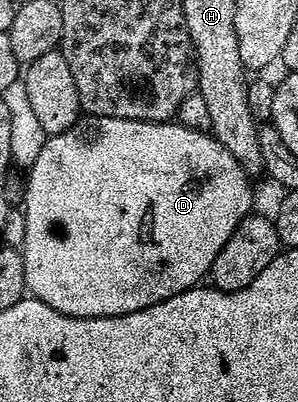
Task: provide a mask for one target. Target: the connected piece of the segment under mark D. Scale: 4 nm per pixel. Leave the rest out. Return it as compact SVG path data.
M93 115L77 121L70 129L57 135L49 135L44 142L38 161L27 168L28 184L24 187L24 268L26 269L27 294L33 299L40 299L50 309L70 317L93 319L94 317L118 317L158 305L175 295L181 295L191 287L197 286L200 279L211 272L214 257L222 253L222 245L230 241L237 225L253 210L252 183L243 165L232 156L208 131L195 131L186 128L177 121L151 123L137 119L119 119Z

